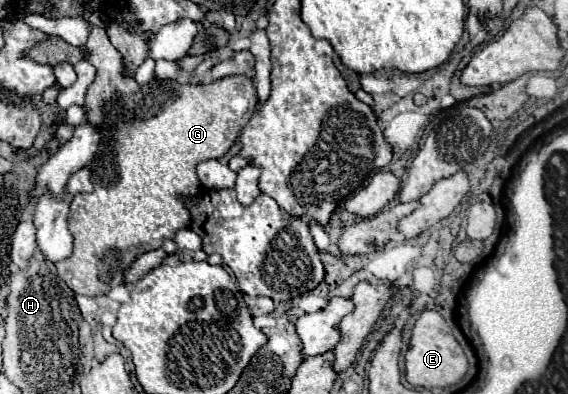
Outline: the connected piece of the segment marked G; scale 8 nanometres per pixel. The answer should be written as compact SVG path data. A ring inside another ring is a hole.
M93 27L81 49L87 51L83 53L85 59L97 69L95 81L87 89L87 119L105 131L105 143L101 145L97 159L91 163L93 193L75 195L71 201L69 231L73 233L73 255L55 263L55 271L75 293L99 297L121 285L123 273L139 255L159 249L163 241L173 239L179 229L189 225L185 199L201 191L195 167L201 161L223 157L231 149L241 129L249 123L257 107L257 97L251 79L245 75L223 77L209 85L181 85L179 81L155 79L141 87L133 77L121 77L121 55L109 43L103 27Z

